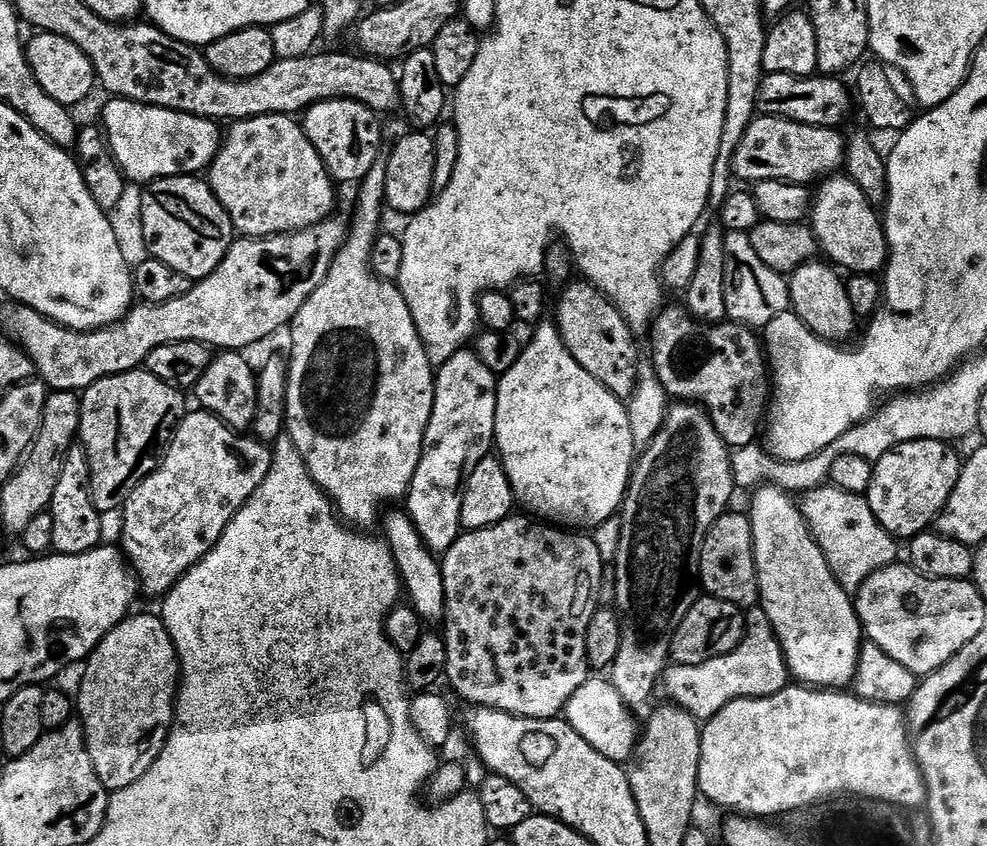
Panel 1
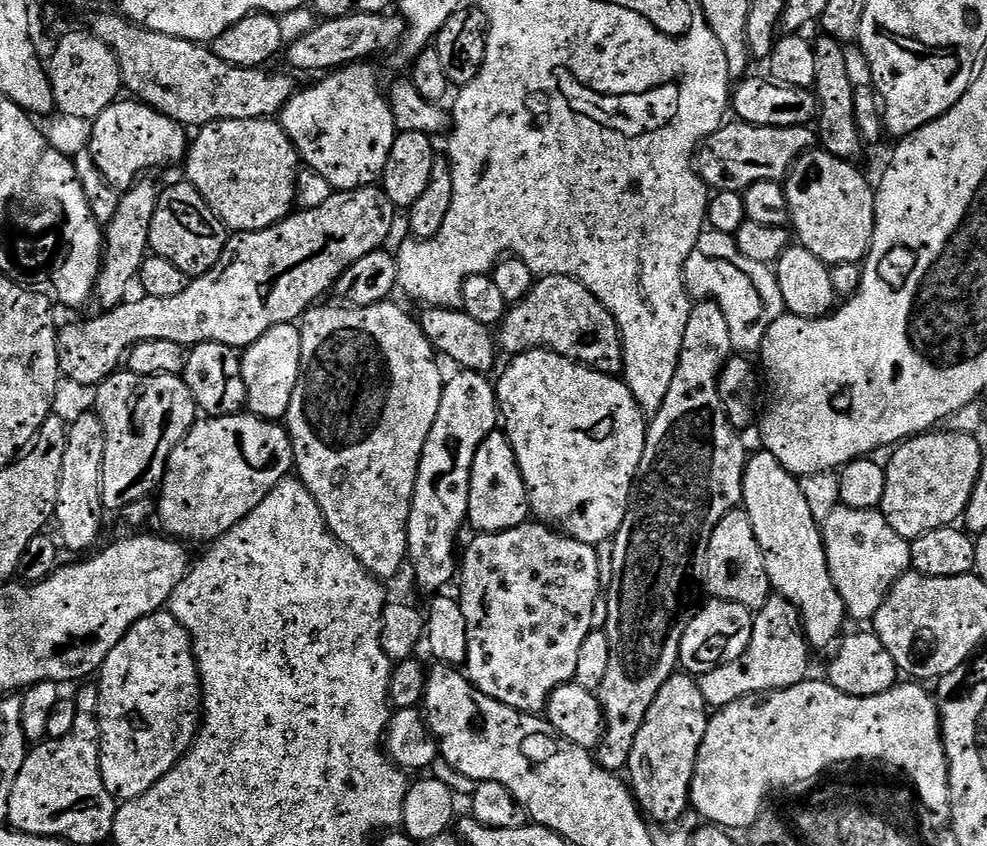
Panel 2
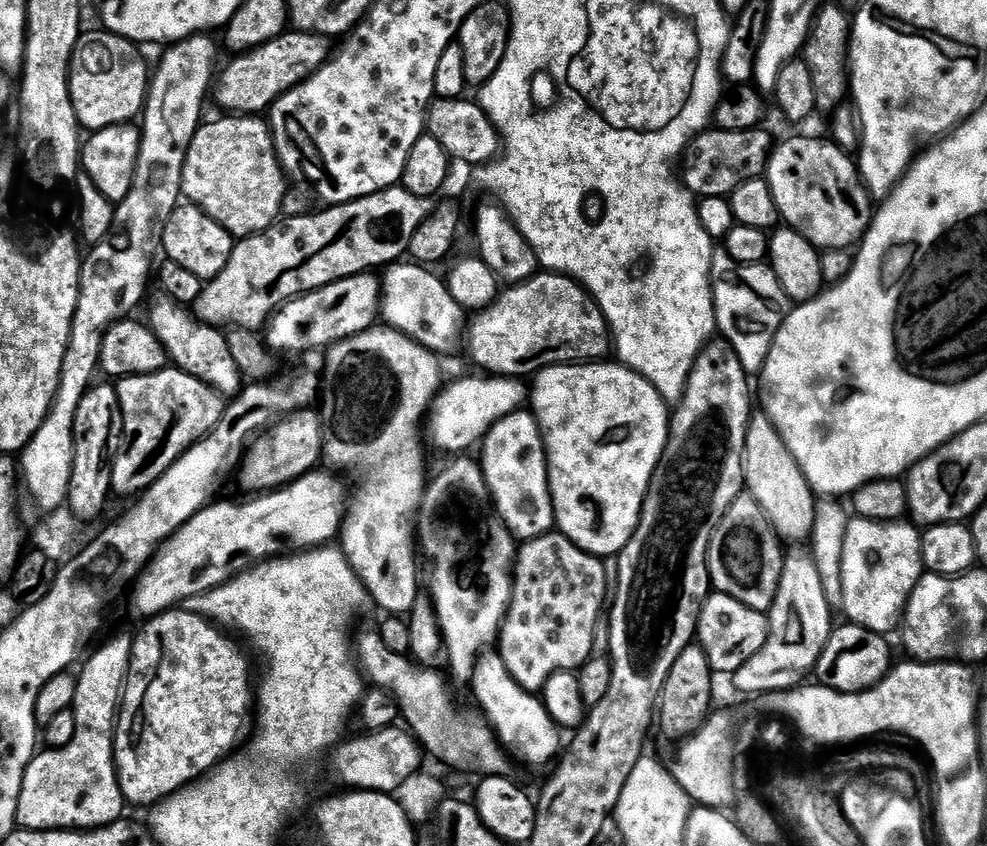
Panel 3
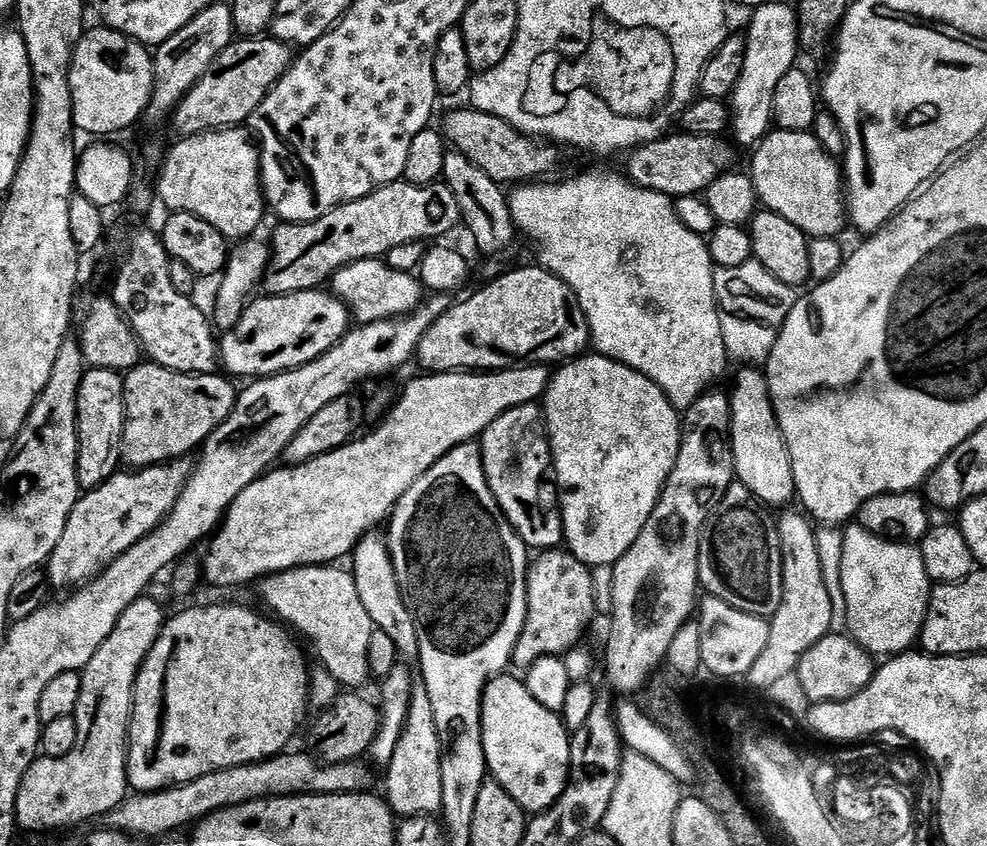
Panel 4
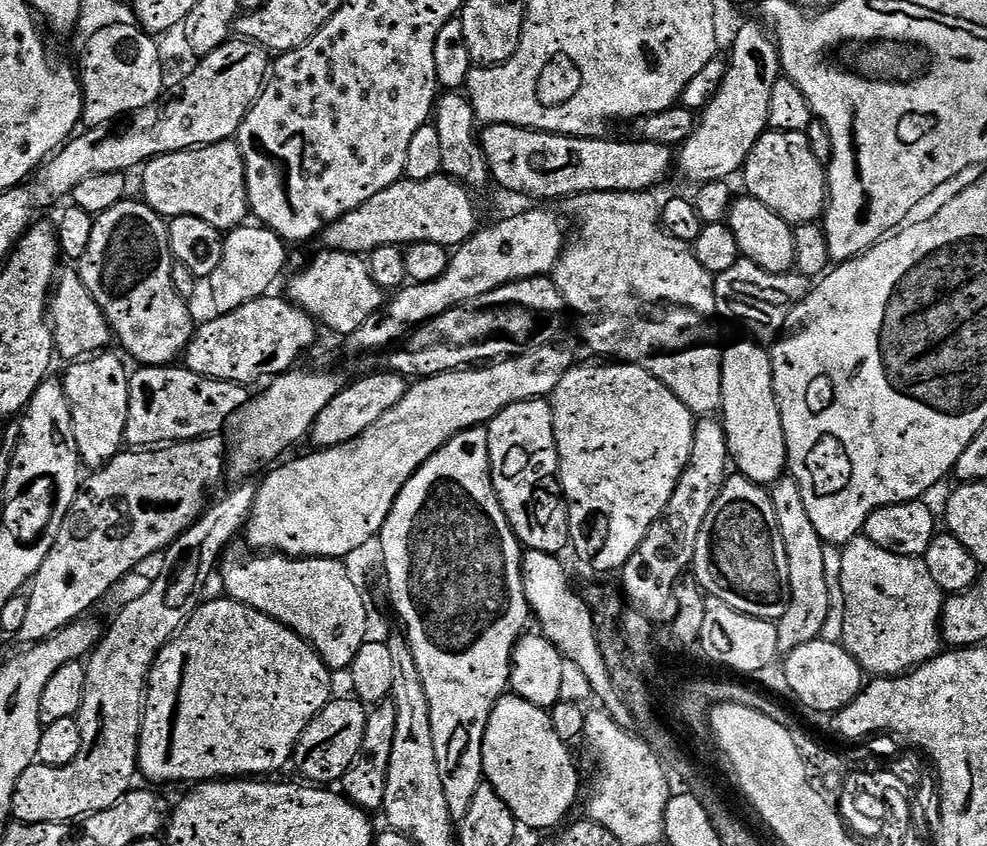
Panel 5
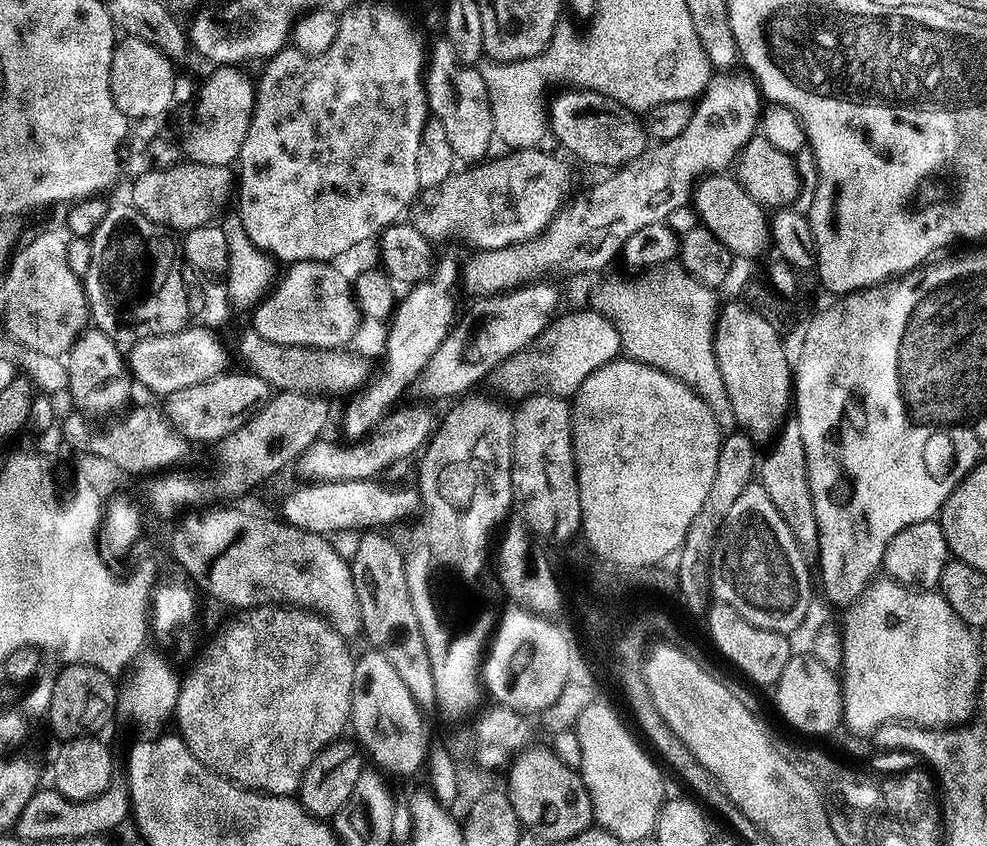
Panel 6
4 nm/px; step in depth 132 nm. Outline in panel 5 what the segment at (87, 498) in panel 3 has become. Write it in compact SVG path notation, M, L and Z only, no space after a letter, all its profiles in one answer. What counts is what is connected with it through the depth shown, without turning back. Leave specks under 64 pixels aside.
M105 350L99 354L93 354L87 358L81 358L69 363L68 374L62 381L68 401L72 406L72 417L74 418L74 438L78 442L80 459L85 465L88 464L92 470L100 470L111 460L119 455L125 447L126 422L130 410L130 368L124 365L123 355L115 356L112 350Z

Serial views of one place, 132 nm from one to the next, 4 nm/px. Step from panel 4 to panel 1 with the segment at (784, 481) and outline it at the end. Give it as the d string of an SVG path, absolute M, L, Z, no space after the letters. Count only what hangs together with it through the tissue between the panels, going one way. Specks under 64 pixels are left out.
M761 486L755 489L752 500L752 545L756 555L756 572L760 583L760 599L764 612L772 621L772 629L780 640L789 673L801 685L817 690L844 690L855 681L860 657L862 629L856 617L853 597L832 576L826 558L816 544L808 523L793 497L780 487Z

